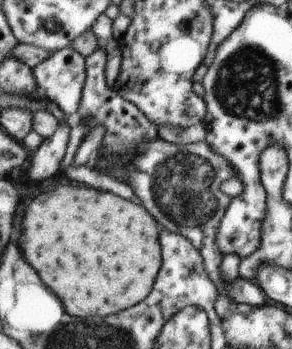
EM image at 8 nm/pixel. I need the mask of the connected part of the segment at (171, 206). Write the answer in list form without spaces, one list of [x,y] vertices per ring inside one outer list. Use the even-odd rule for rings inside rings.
[[[158,138],[144,144],[140,156],[136,156],[134,162],[130,164],[128,182],[126,182],[126,186],[130,186],[138,196],[140,206],[146,208],[146,212],[158,224],[162,224],[170,232],[186,236],[194,244],[194,248],[204,260],[204,268],[210,280],[216,286],[220,284],[218,264],[224,256],[214,246],[214,236],[230,204],[230,198],[224,196],[218,190],[218,186],[232,176],[234,172],[230,164],[226,164],[222,156],[212,154],[206,142],[180,146]]]

